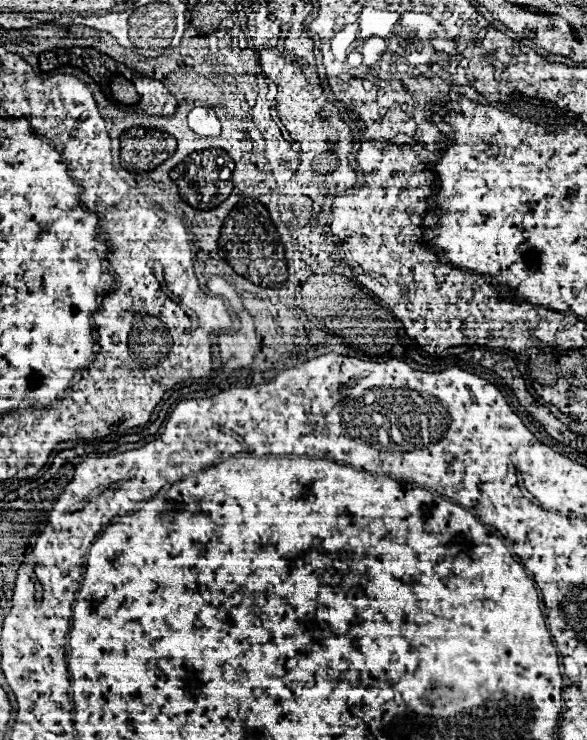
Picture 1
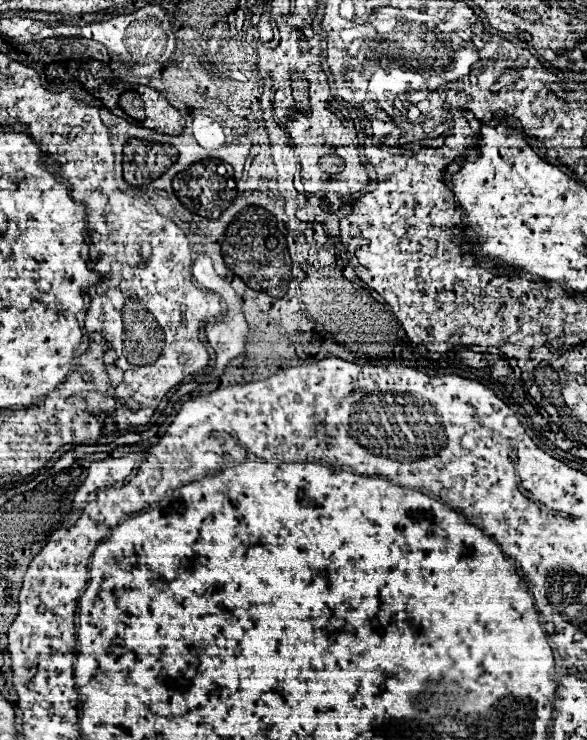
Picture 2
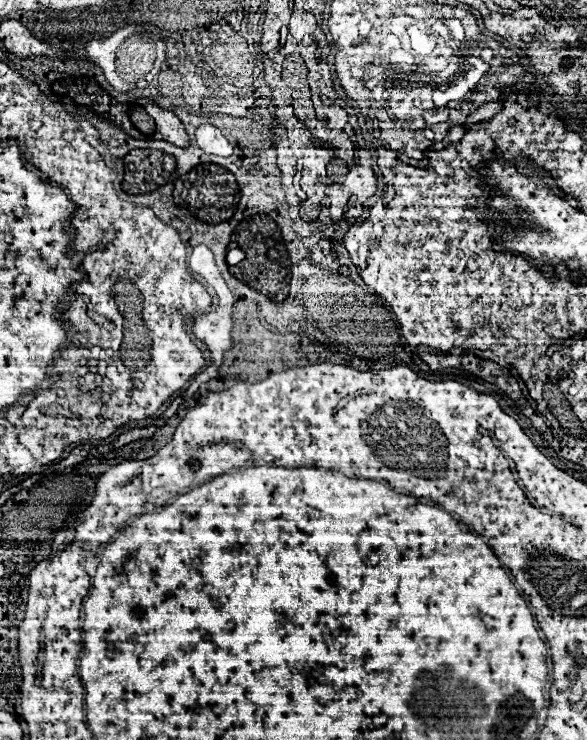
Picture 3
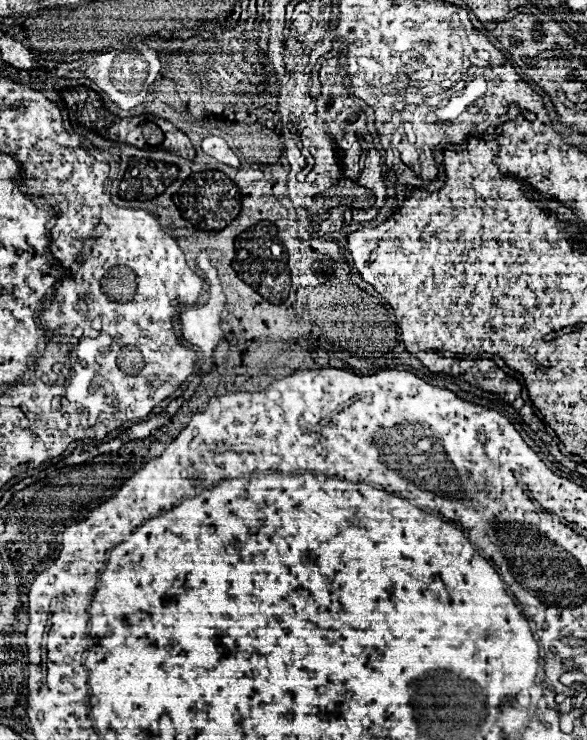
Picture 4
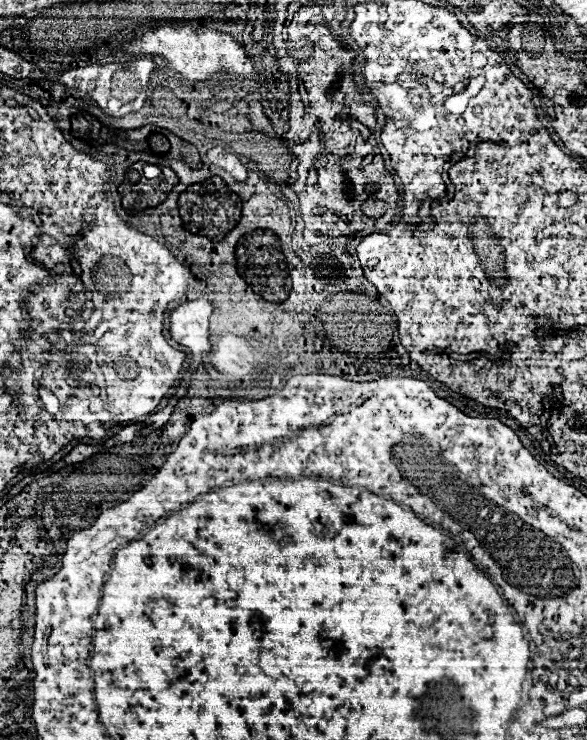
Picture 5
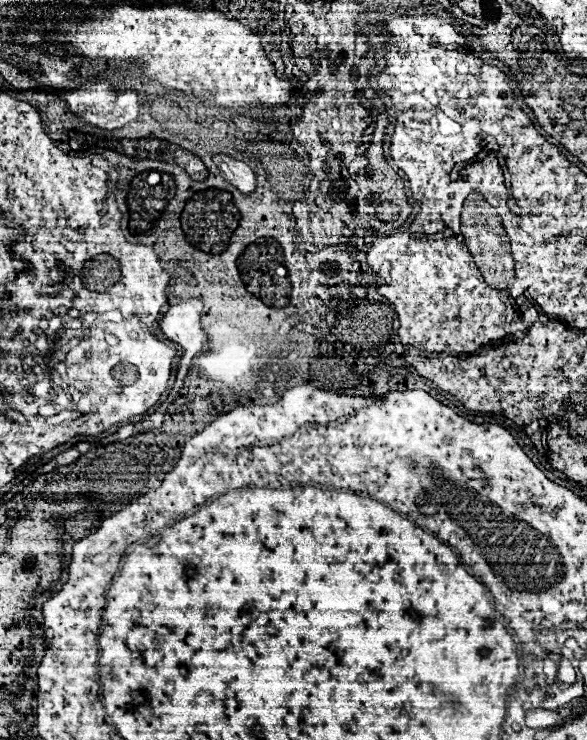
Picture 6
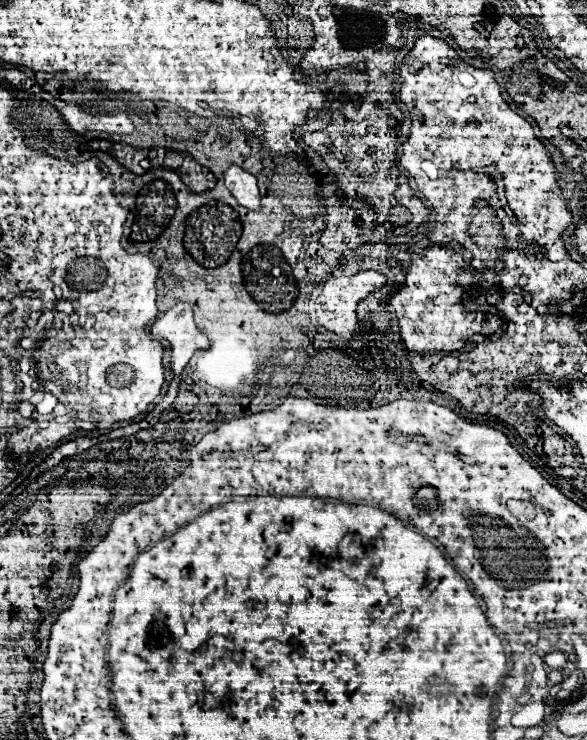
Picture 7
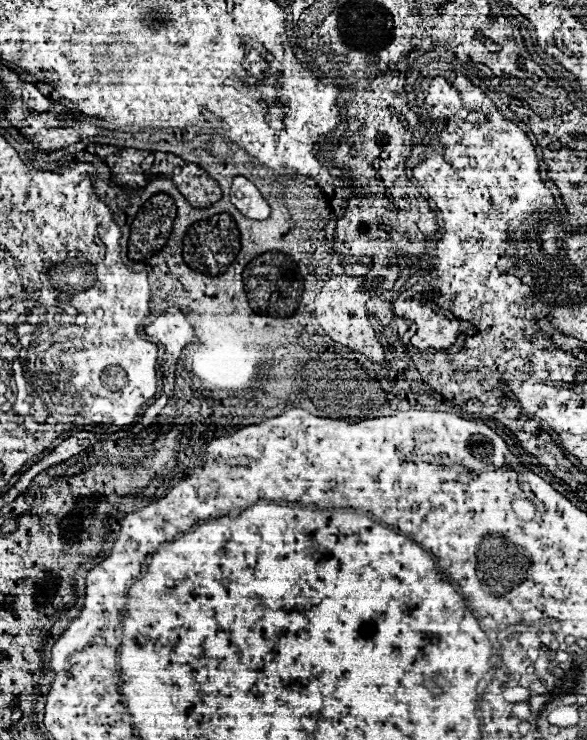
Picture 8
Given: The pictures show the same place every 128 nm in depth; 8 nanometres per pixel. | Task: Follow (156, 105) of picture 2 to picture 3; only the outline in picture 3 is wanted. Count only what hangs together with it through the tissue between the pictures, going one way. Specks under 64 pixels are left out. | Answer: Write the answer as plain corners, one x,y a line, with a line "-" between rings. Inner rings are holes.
142,100
142,106
156,120
156,132
152,134
154,140
168,140
170,144
176,144
180,148
190,146
190,138
184,130
184,124
172,112
154,106
150,100

